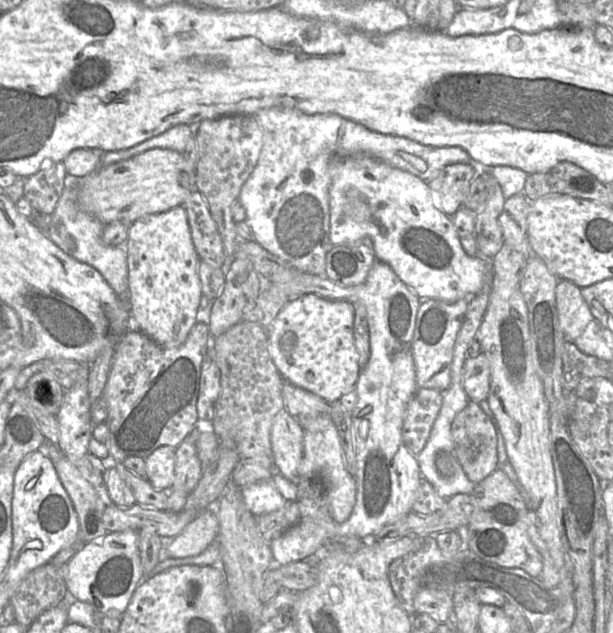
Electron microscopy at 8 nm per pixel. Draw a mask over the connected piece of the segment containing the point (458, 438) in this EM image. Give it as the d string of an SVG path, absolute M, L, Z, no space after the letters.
M470 400L467 406L455 416L451 435L454 455L469 480L478 484L499 467L495 428L477 402Z

